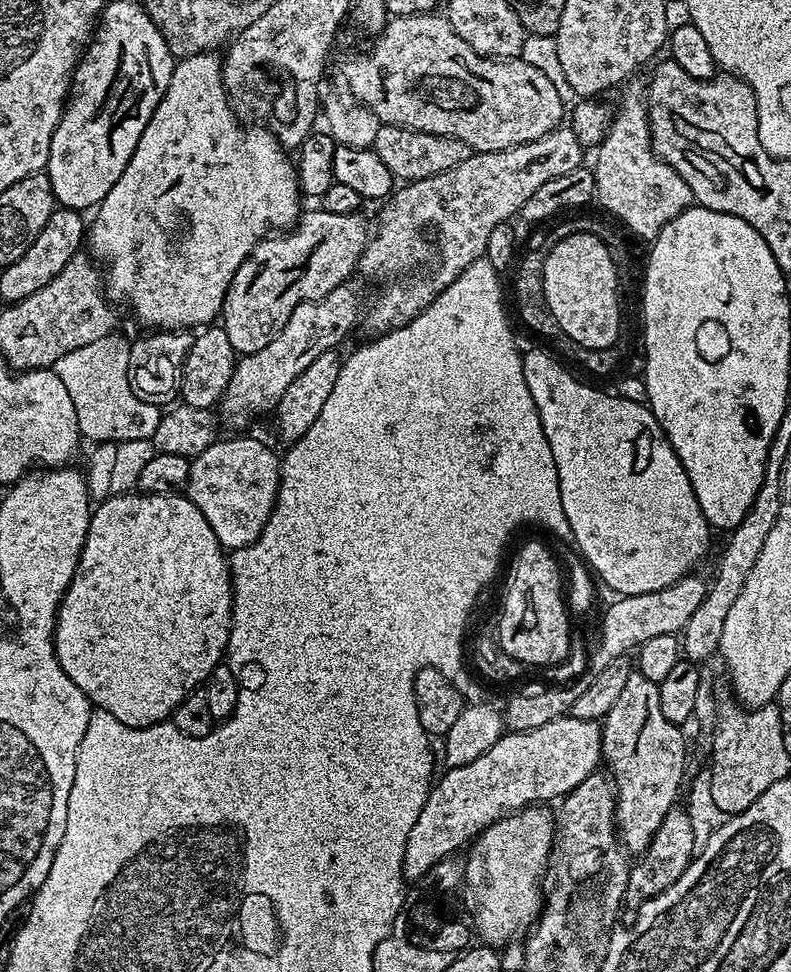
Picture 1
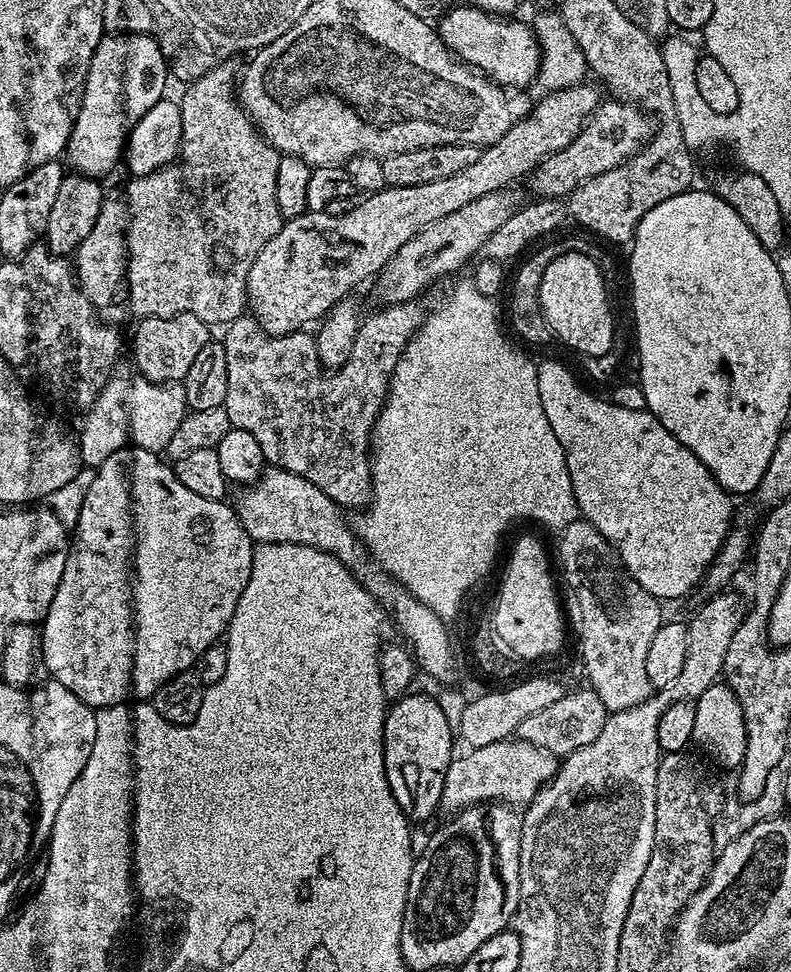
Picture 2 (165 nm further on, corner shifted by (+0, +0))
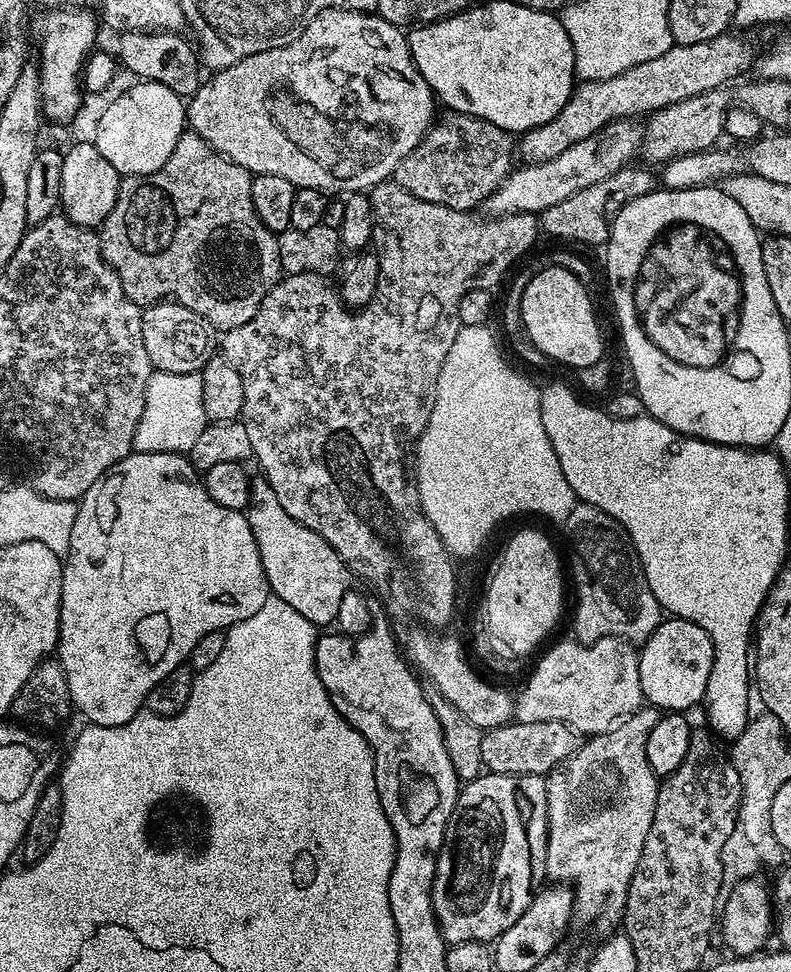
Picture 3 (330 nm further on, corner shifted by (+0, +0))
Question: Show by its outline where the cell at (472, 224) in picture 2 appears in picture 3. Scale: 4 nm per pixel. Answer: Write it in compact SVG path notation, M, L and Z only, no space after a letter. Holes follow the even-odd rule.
M625 118L610 122L602 130L590 134L590 138L582 138L582 142L574 142L574 146L562 150L562 154L558 154L558 158L550 158L550 162L513 167L512 173L501 182L498 190L494 190L494 194L490 194L484 199L483 211L488 211L485 213L492 218L526 214L527 212L533 214L545 212L550 206L558 206L558 202L566 202L566 198L570 198L570 194L578 194L578 190L586 190L586 186L595 186L597 182L606 182L606 178L610 178L610 174L625 171L631 165L628 163L635 156L641 155L643 139L644 129L635 119Z

